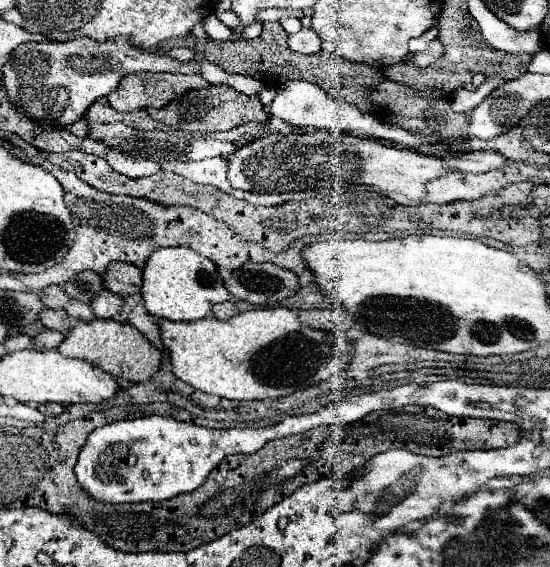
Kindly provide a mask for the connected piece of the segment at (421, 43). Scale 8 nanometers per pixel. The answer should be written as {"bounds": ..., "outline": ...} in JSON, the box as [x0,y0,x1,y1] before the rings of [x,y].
{"bounds":[409,27,439,53],"outline":[[[432,27],[418,38],[411,39],[409,41],[409,50],[411,53],[423,51],[428,47],[429,43],[438,37],[439,30],[436,27]]]}

